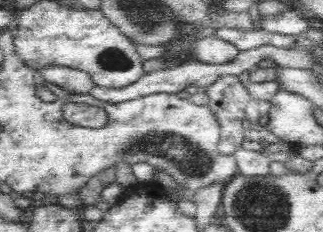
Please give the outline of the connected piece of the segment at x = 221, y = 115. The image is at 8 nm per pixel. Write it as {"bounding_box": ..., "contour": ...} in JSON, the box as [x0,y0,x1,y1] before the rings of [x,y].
{"bounding_box":[201,75,250,155],"contour":[[[221,75],[208,87],[201,89],[208,96],[207,107],[213,112],[220,126],[220,135],[217,150],[220,155],[234,155],[241,148],[244,141],[243,133],[246,128],[242,126],[245,117],[245,108],[250,101],[249,90],[239,81],[238,76]]]}

